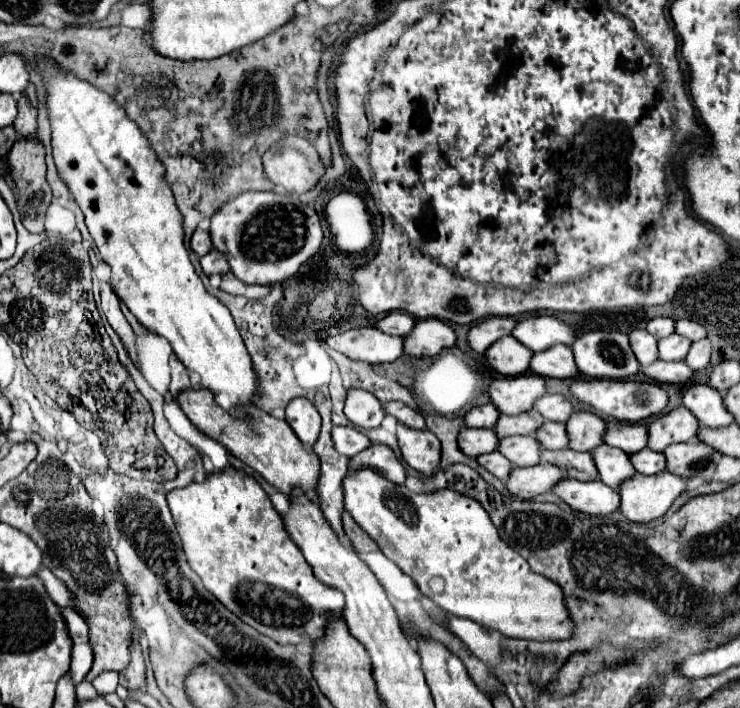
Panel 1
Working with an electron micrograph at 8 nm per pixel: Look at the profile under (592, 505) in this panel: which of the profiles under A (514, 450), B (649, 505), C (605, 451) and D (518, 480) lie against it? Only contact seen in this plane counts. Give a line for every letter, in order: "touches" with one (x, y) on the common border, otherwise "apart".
A: apart
B: touches (619, 500)
C: touches (606, 485)
D: touches (555, 482)

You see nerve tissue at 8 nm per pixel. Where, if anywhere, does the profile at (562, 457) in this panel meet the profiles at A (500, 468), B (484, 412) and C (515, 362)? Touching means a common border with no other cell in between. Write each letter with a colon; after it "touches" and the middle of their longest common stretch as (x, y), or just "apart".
A: apart
B: apart
C: apart

